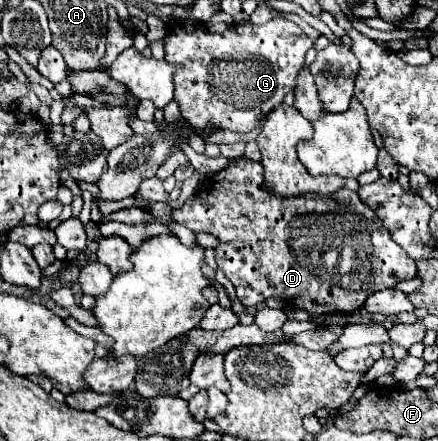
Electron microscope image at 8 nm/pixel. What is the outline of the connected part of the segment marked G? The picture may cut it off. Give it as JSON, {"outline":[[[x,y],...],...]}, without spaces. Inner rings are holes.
{"outline":[[[188,16],[188,18],[170,22],[168,34],[164,36],[164,48],[166,48],[164,60],[182,66],[174,74],[174,84],[176,84],[174,98],[180,104],[182,116],[190,124],[198,128],[216,126],[219,130],[250,132],[258,126],[262,116],[266,116],[272,108],[280,106],[284,96],[294,90],[296,74],[304,66],[306,52],[312,48],[312,44],[314,42],[294,22],[286,18],[272,18],[262,26],[252,22],[232,24],[224,32],[210,32],[206,24]]]}

